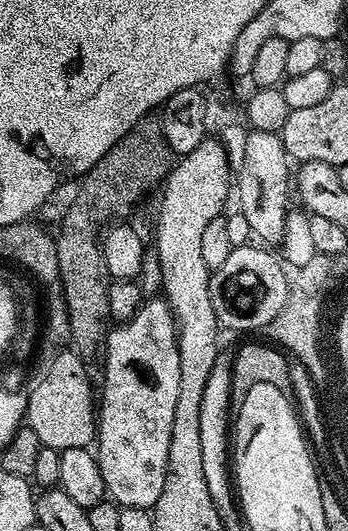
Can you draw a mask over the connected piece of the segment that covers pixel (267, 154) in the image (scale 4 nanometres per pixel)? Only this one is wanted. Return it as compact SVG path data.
M252 130L248 134L243 163L237 168L233 179L233 191L234 194L239 194L238 214L249 221L252 236L263 245L279 245L283 242L283 229L289 212L287 163L289 164L287 150L276 132Z

